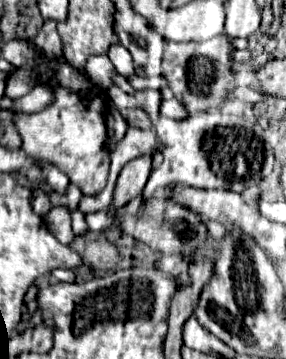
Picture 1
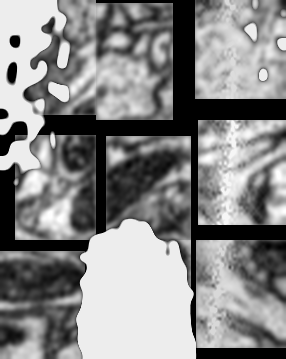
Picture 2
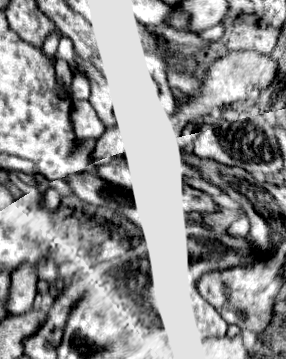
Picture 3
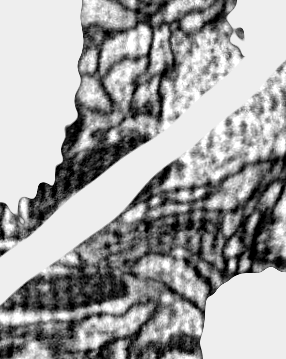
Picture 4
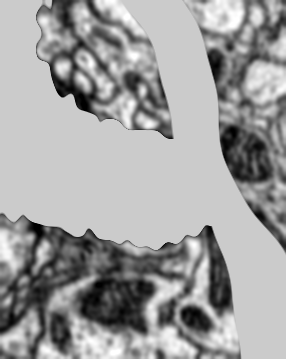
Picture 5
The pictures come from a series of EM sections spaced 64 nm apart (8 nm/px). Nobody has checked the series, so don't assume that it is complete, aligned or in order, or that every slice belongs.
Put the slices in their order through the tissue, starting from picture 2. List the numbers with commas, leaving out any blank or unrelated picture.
2, 4, 3, 5, 1

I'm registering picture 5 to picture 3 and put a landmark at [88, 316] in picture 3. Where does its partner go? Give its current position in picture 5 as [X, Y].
[70, 315]

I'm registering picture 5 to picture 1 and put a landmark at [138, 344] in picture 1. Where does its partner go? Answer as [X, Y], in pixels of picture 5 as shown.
[122, 345]

